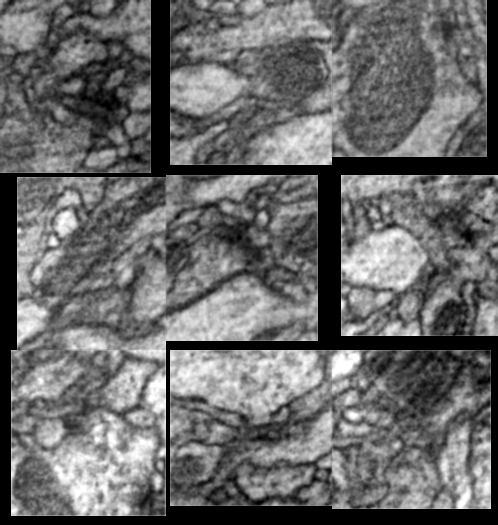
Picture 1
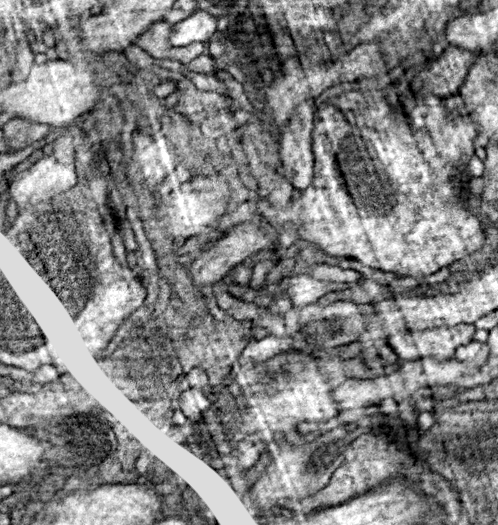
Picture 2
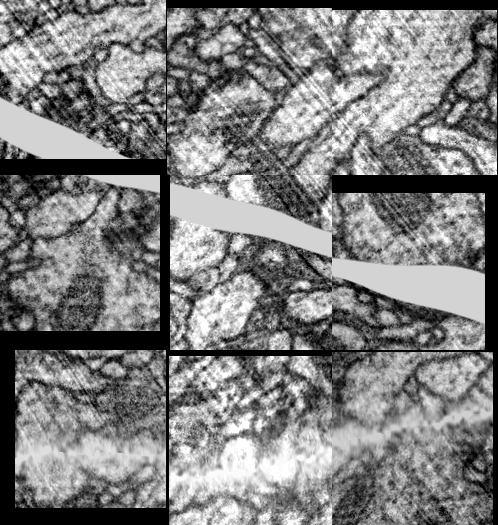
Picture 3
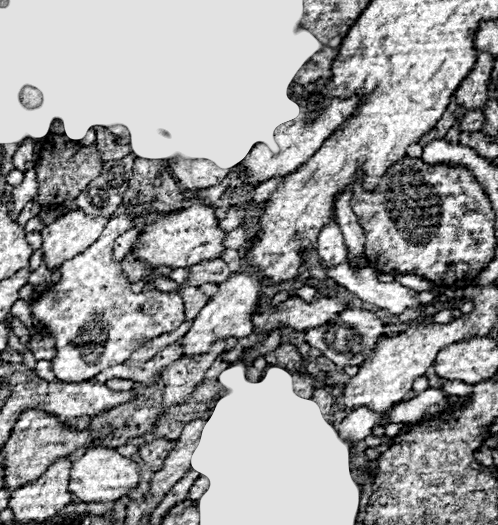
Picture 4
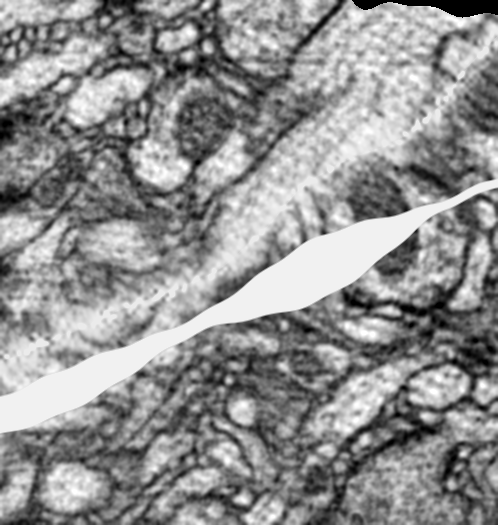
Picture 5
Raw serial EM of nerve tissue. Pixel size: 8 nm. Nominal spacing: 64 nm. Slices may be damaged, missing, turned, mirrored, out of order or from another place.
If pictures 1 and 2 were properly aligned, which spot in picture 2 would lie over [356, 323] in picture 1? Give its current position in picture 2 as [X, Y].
[9, 155]

